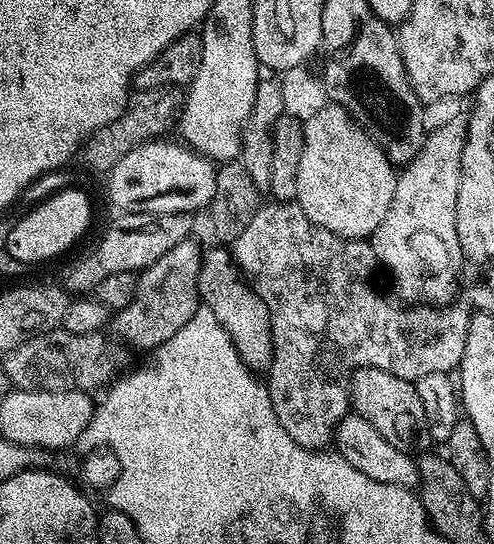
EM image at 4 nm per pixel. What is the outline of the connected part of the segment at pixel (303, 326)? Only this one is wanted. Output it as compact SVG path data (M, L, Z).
M271 200L268 203L268 206L267 203L260 205L257 216L253 216L253 221L245 227L245 232L241 232L241 236L235 238L233 243L234 263L238 266L239 272L247 285L251 286L257 296L265 302L271 317L274 358L269 369L271 379L266 379L265 385L273 400L273 412L277 412L277 420L281 420L281 428L285 428L285 432L289 432L289 436L293 436L293 440L298 446L306 450L319 452L332 445L337 424L349 412L349 383L351 375L356 370L366 366L381 368L393 372L393 376L401 376L405 380L414 383L421 376L429 376L429 372L451 374L458 367L459 361L462 360L465 352L469 314L468 311L465 312L461 307L455 306L456 304L448 304L442 308L408 308L398 301L395 301L396 303L390 302L375 287L377 259L370 241L362 238L342 238L333 232L329 232L329 228L321 228L317 224L313 224L313 220L309 220L309 216L305 216L303 209L295 202Z

